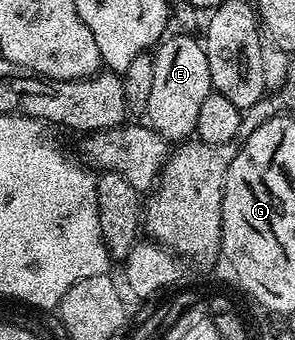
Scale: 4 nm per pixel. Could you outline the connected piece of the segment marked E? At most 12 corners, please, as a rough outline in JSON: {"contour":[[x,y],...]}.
{"contour":[[179,31],[153,53],[145,121],[168,143],[194,134],[213,92],[206,48]]}

